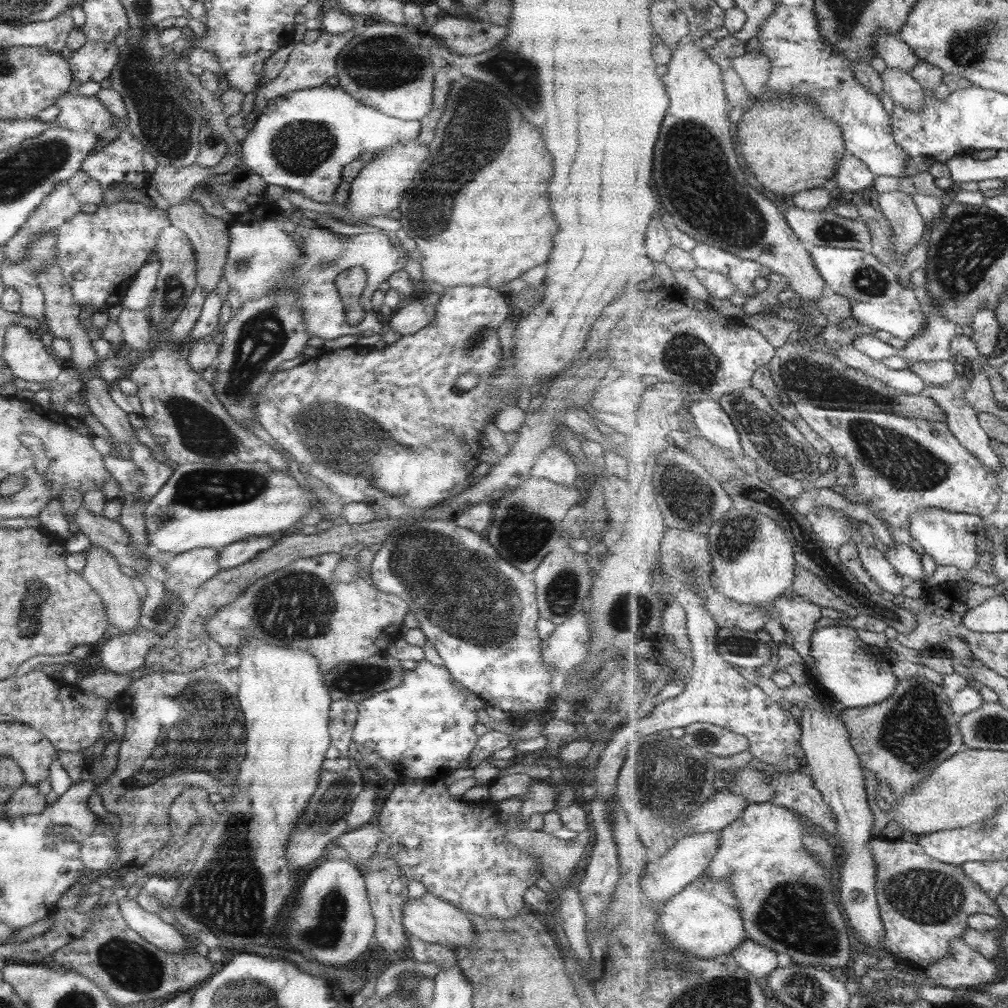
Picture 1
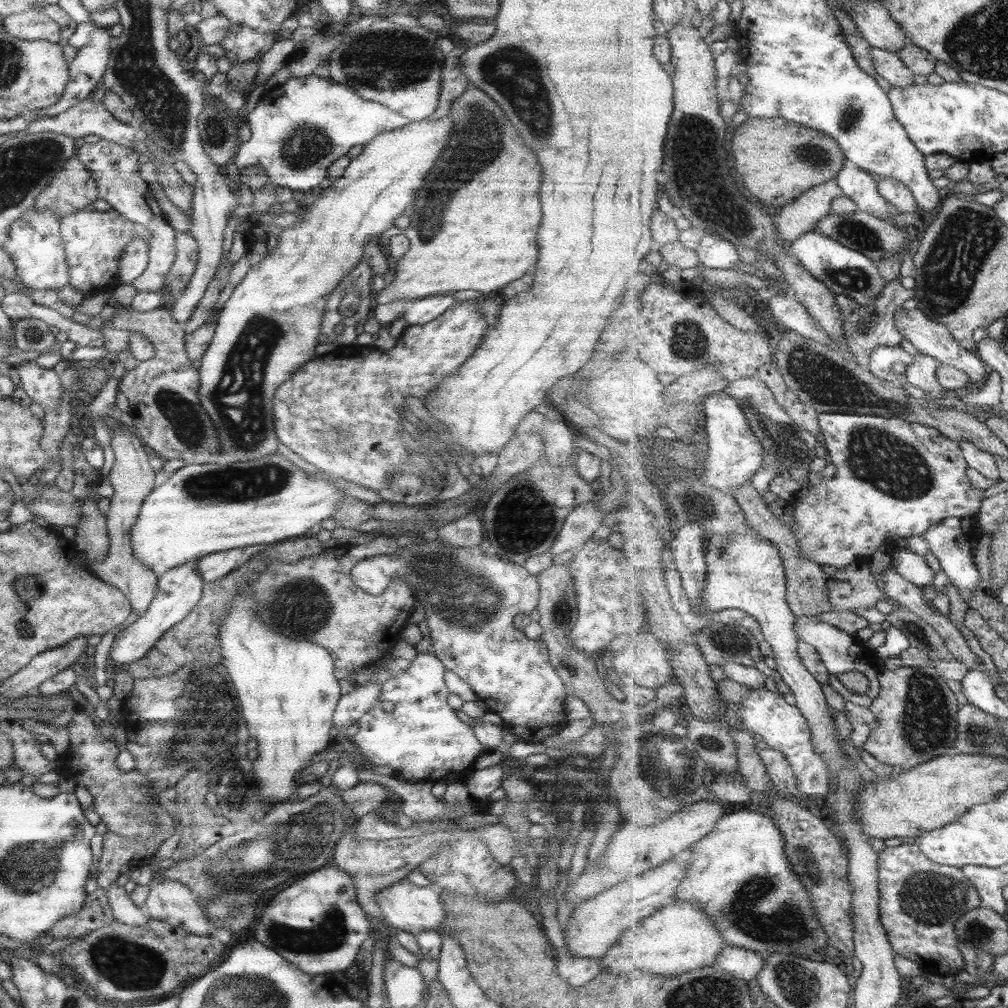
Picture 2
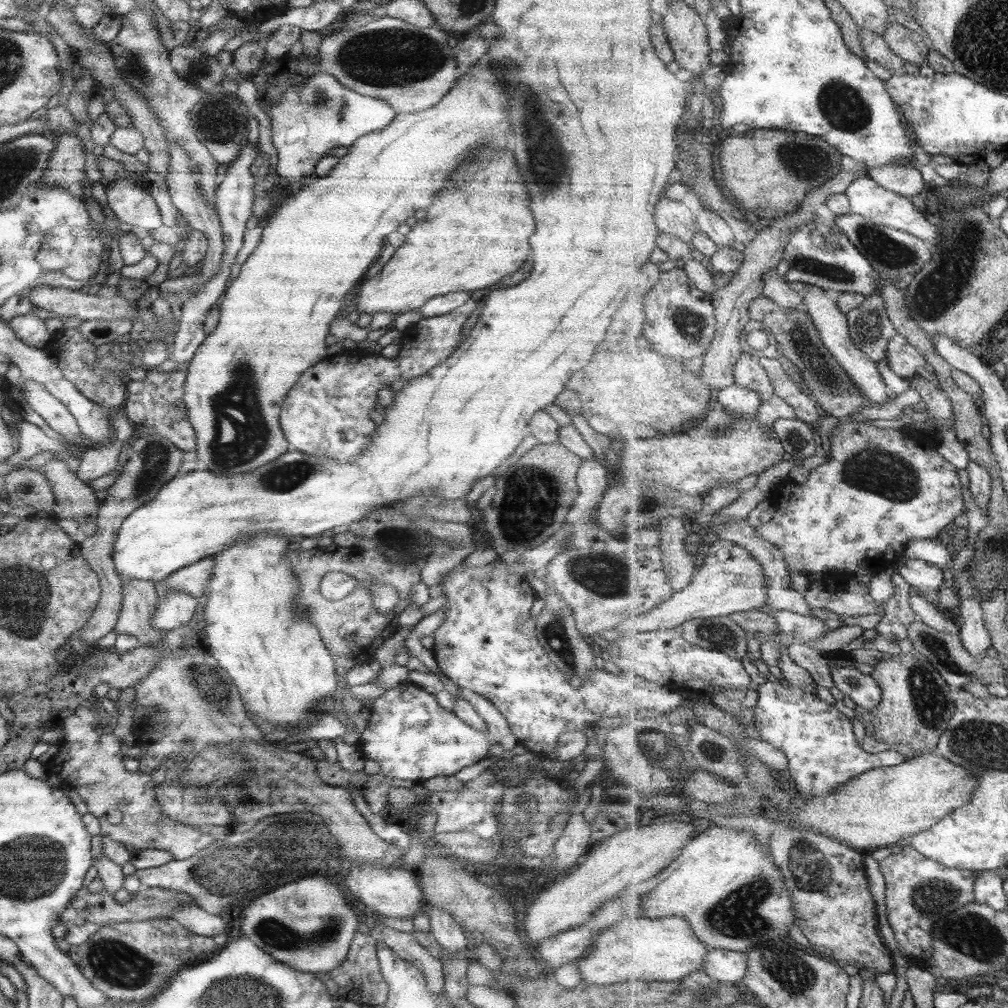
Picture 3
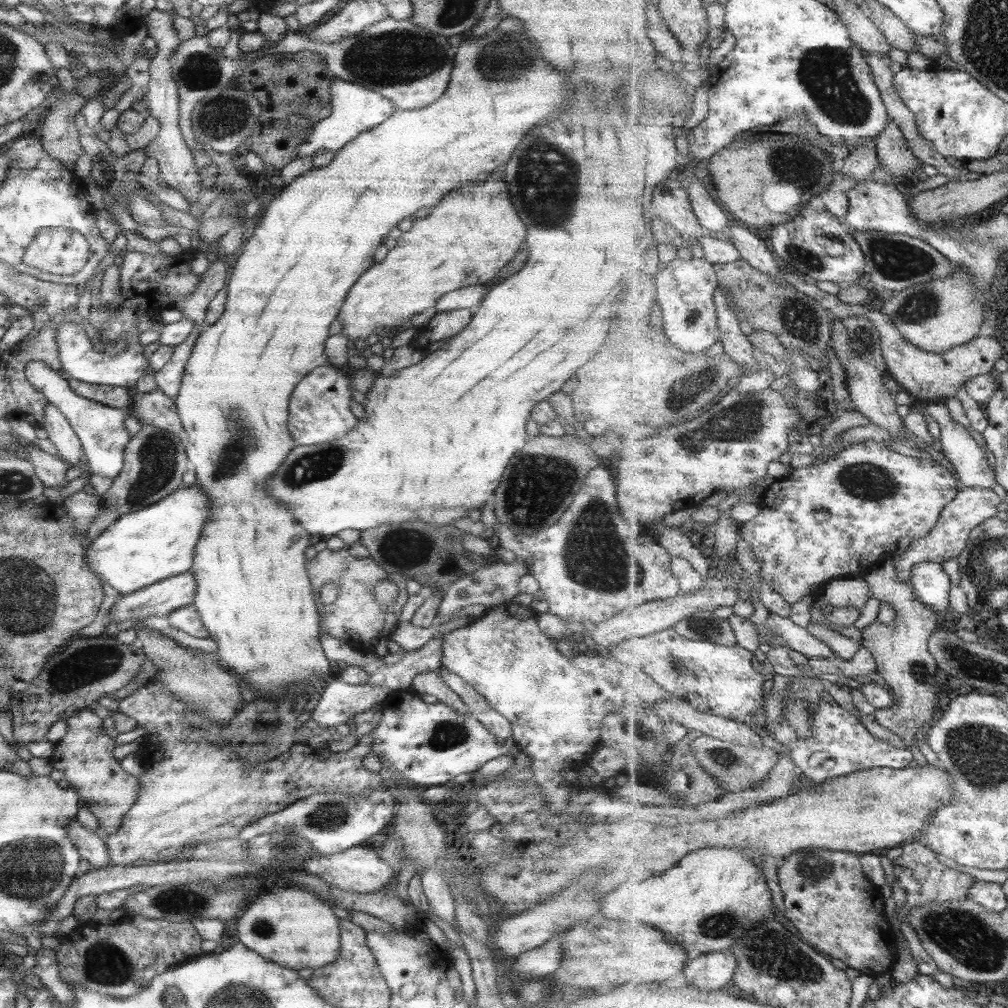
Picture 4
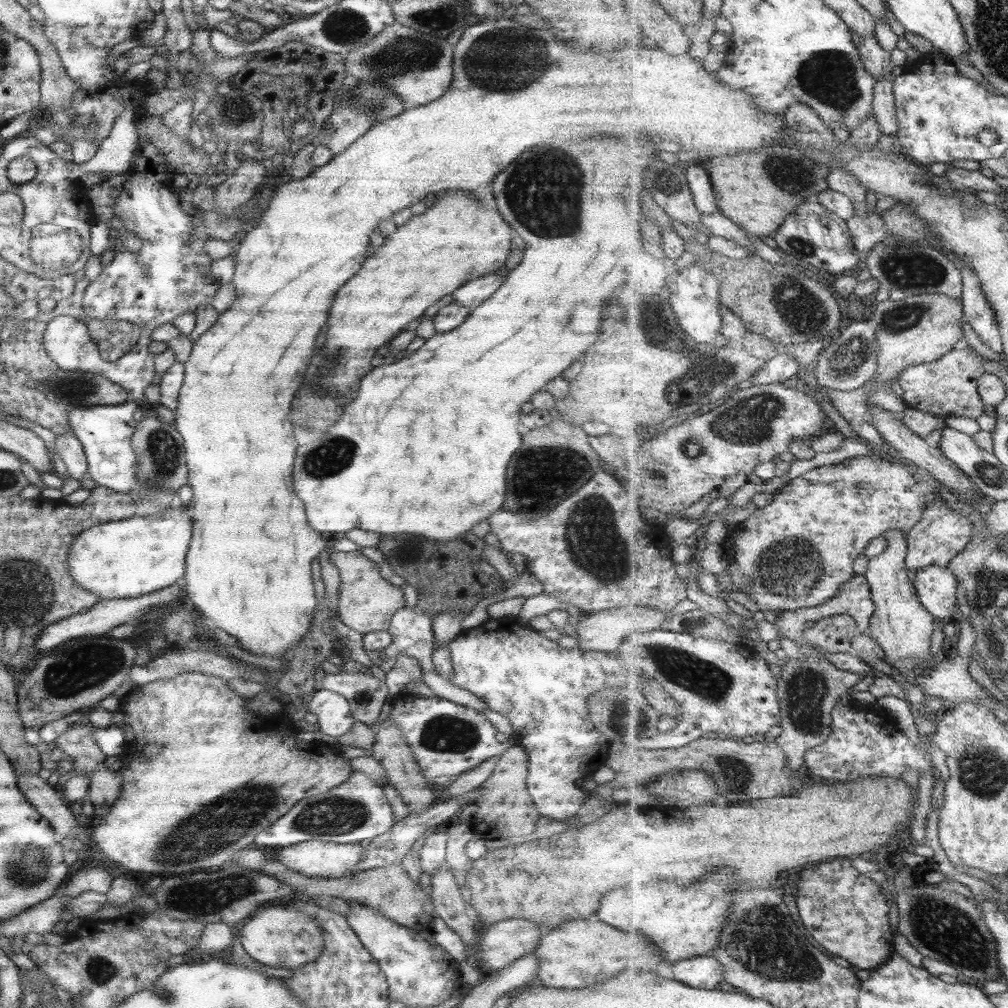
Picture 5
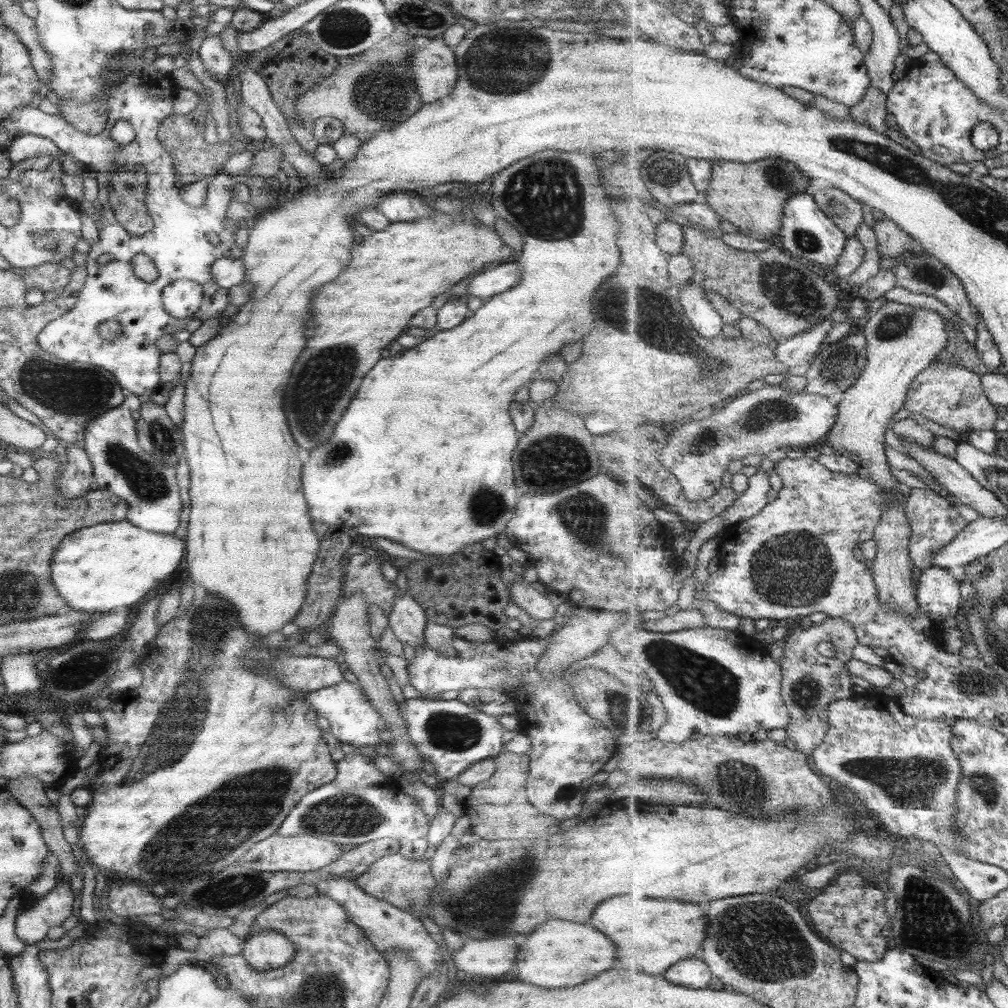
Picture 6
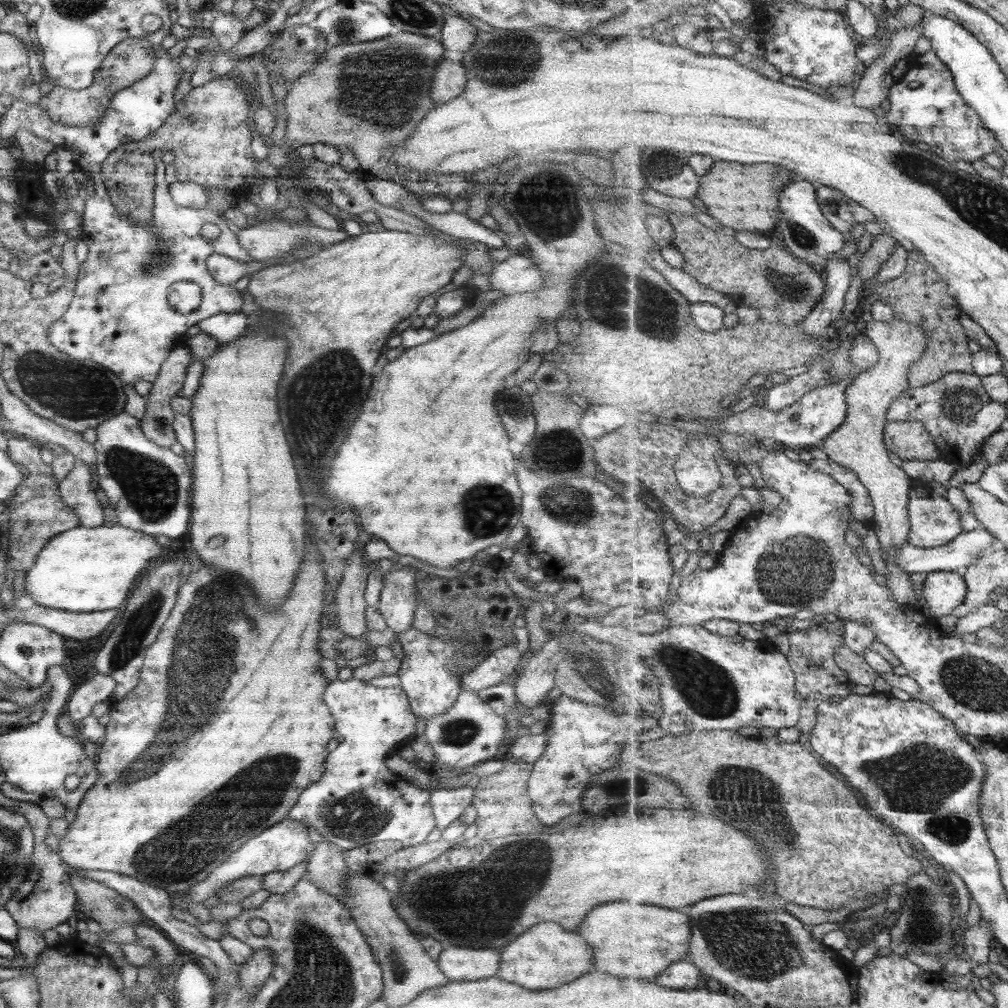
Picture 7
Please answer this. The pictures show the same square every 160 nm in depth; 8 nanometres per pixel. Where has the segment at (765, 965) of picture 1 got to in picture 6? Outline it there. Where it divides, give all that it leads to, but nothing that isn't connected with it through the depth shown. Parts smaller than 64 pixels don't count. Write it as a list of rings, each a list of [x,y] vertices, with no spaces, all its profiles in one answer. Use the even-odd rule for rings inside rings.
[[[698,956],[677,962],[663,976],[679,986],[693,986],[694,990],[709,988],[715,978],[712,969]]]

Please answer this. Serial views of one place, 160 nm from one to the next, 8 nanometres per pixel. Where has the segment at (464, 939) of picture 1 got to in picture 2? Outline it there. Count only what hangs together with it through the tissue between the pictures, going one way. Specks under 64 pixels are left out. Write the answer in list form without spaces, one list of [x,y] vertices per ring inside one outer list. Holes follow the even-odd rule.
[[[404,878],[376,894],[376,905],[380,908],[385,922],[390,928],[415,935],[421,957],[427,961],[436,961],[441,947],[441,924],[446,912],[443,910],[439,893],[438,885],[429,883],[421,887]]]

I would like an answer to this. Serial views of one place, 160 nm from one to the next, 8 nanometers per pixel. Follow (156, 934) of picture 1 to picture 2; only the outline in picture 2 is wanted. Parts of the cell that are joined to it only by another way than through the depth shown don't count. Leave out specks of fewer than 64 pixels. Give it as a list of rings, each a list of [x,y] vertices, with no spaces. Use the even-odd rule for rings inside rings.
[[[116,884],[108,886],[106,897],[113,920],[129,927],[143,927],[148,921],[148,916],[131,902],[123,887],[117,887]]]

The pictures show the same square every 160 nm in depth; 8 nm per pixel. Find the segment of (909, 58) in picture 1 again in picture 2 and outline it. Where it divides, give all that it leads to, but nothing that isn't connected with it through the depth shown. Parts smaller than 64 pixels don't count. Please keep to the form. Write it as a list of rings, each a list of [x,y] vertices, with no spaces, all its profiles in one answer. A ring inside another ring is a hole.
[[[857,1],[849,7],[848,15],[857,26],[858,32],[873,48],[901,53],[907,46],[907,33],[893,19],[892,12],[881,1]]]

